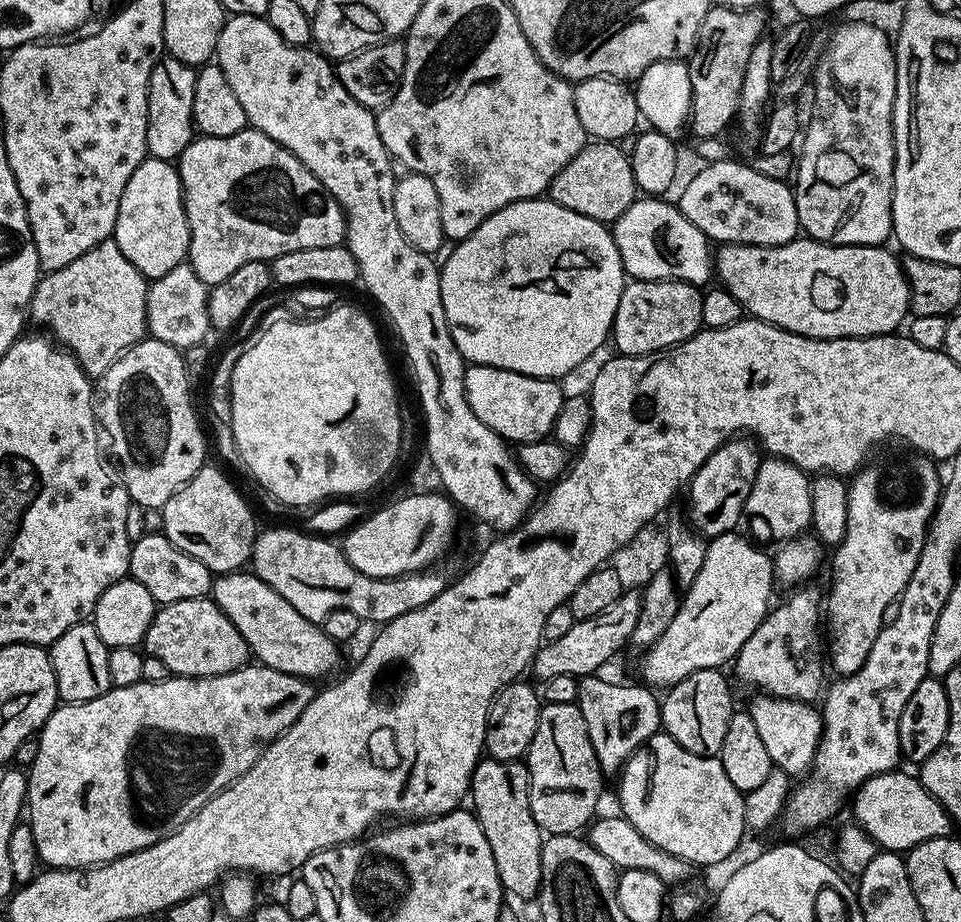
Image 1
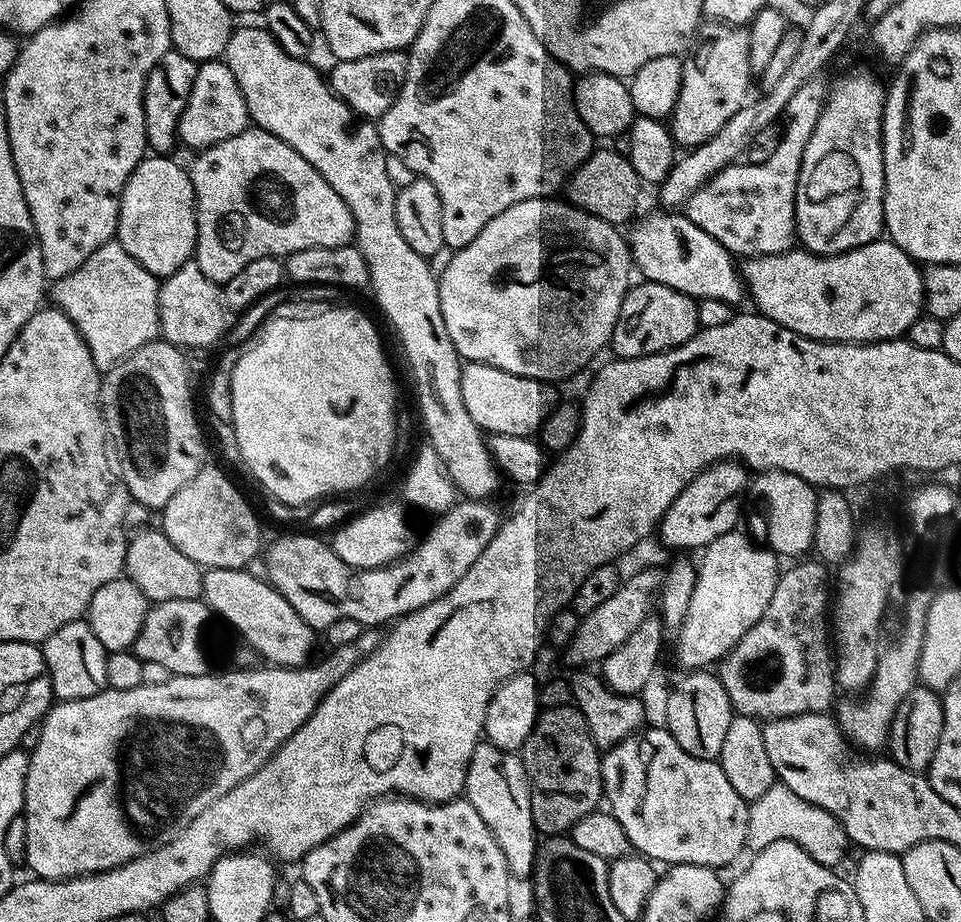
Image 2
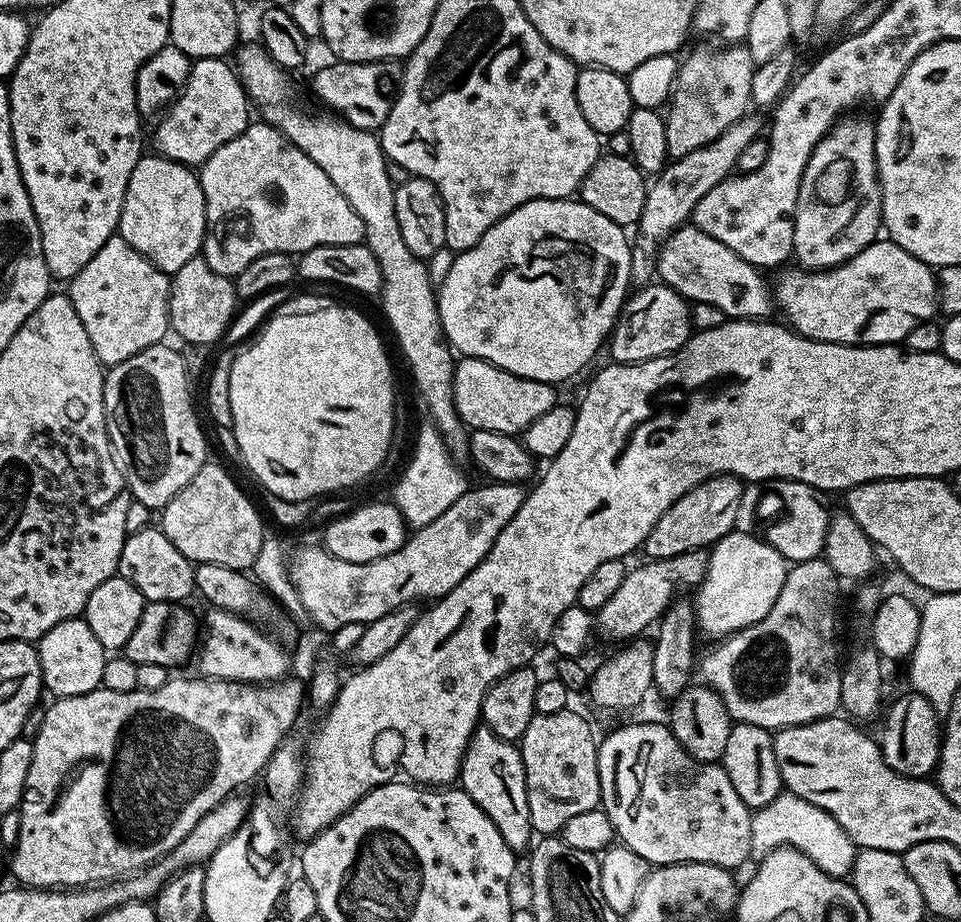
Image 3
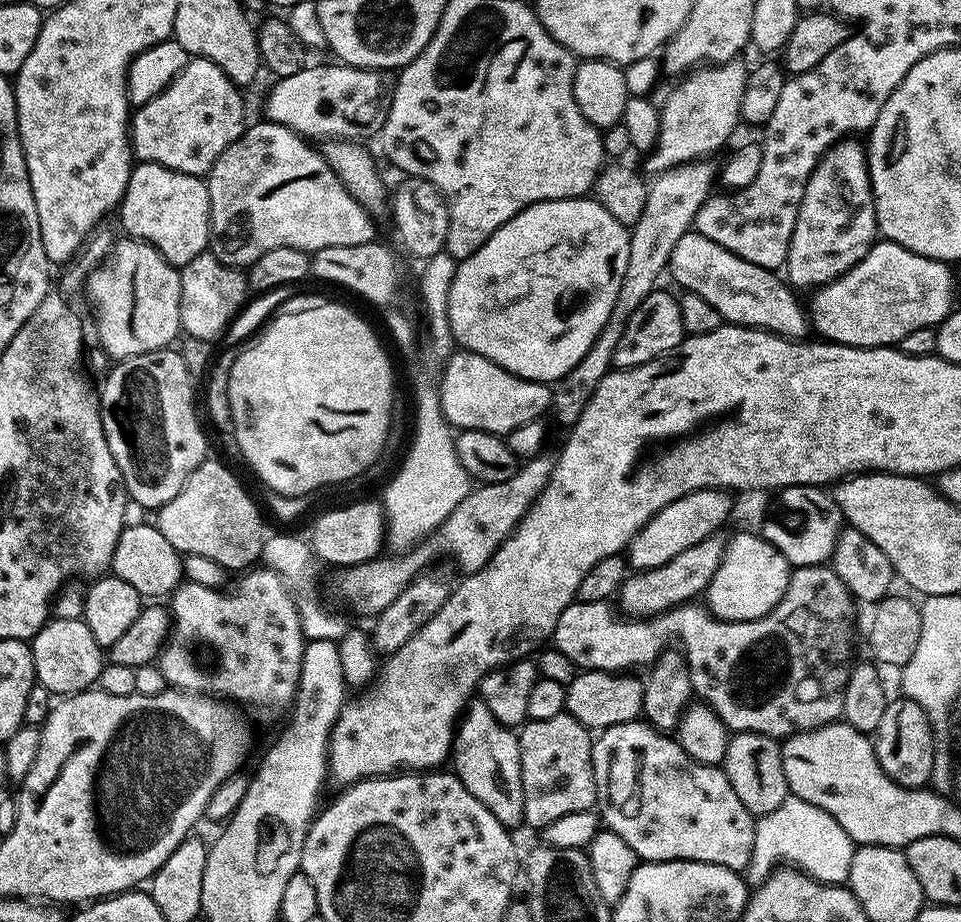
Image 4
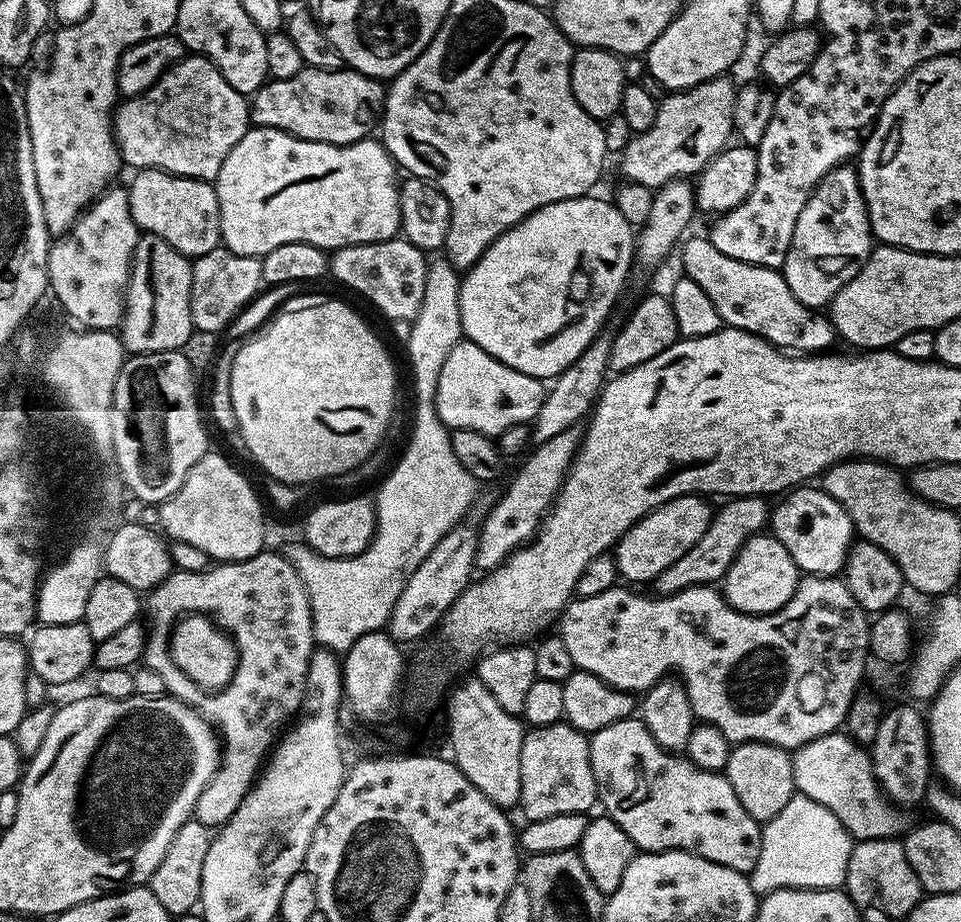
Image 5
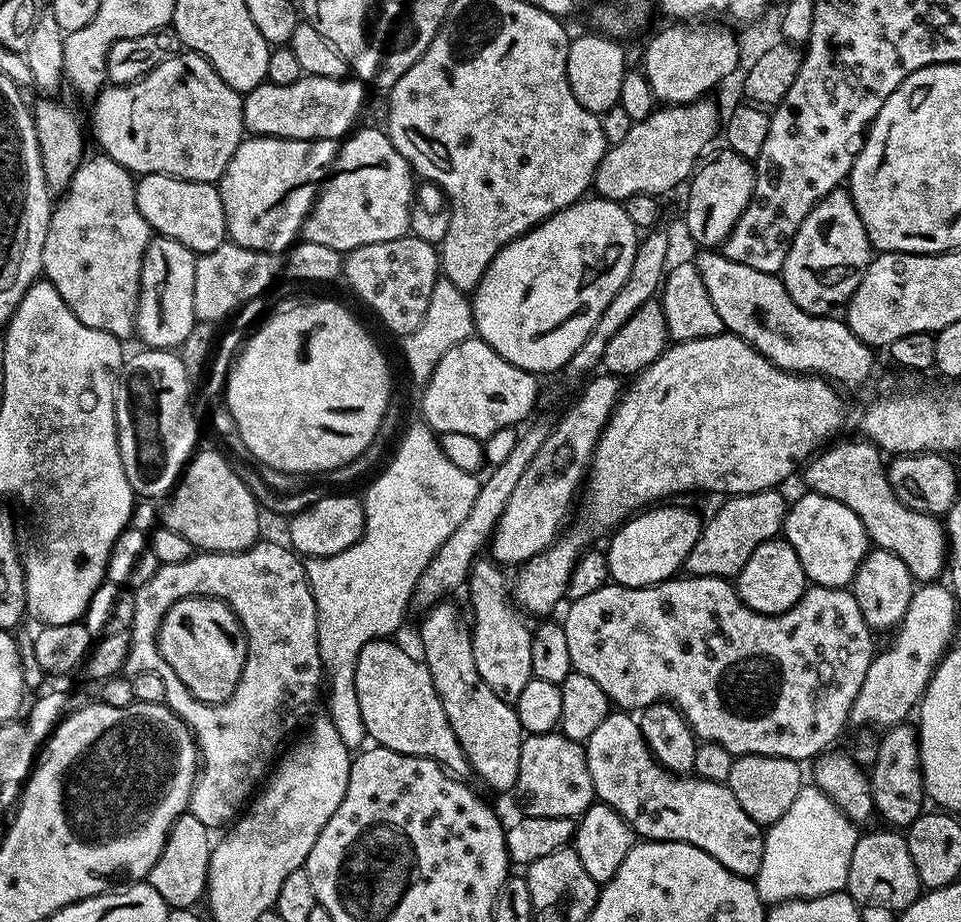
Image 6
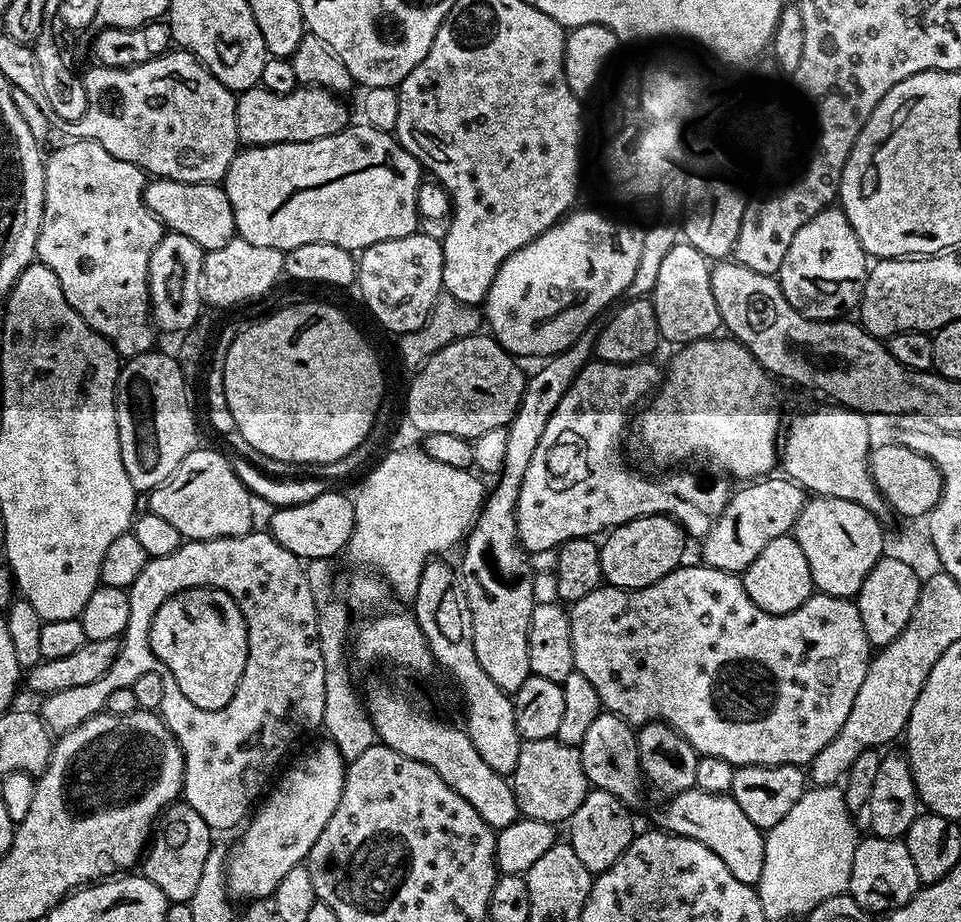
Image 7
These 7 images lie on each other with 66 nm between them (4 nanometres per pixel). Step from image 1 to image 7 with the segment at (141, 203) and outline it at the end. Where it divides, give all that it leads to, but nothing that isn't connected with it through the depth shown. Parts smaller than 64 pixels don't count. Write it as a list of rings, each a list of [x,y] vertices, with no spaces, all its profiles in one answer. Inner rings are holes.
[[[152,178],[145,183],[144,201],[167,231],[186,234],[186,238],[198,242],[198,246],[202,246],[205,252],[213,252],[218,250],[218,246],[226,246],[226,242],[236,236],[234,210],[230,206],[230,198],[226,198],[219,183],[191,184]]]

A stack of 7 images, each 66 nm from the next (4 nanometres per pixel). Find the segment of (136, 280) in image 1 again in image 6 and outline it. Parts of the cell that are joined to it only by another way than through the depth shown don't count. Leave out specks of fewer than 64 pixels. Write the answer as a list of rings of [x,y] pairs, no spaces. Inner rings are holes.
[[[153,235],[146,246],[140,271],[140,301],[136,311],[135,335],[140,336],[141,345],[152,350],[176,350],[190,330],[195,326],[194,310],[194,266],[197,253],[174,238]]]

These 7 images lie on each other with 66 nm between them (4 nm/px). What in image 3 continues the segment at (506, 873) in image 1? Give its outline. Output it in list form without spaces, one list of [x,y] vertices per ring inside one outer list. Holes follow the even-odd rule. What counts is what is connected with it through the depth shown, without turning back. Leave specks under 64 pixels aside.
[[[477,727],[464,751],[458,784],[466,794],[470,794],[470,798],[474,798],[474,802],[478,802],[478,806],[482,806],[486,818],[498,826],[498,834],[506,838],[506,846],[510,846],[512,852],[523,853],[523,848],[525,851],[533,843],[524,763],[520,749],[513,741],[498,738],[498,734],[489,728]]]

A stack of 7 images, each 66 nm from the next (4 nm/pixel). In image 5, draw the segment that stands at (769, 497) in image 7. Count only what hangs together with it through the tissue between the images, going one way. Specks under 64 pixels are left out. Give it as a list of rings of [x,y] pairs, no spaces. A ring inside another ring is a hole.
[[[738,496],[721,503],[724,505],[715,509],[710,526],[706,526],[706,534],[702,534],[702,538],[698,538],[698,542],[690,546],[690,550],[686,550],[686,554],[682,554],[682,558],[678,558],[674,566],[662,570],[662,574],[656,576],[655,591],[661,596],[669,596],[690,586],[703,584],[712,586],[723,581],[724,575],[730,570],[742,546],[750,537],[757,535],[763,529],[760,528],[763,524],[765,527],[769,523],[770,504],[768,503],[769,501],[763,496]]]

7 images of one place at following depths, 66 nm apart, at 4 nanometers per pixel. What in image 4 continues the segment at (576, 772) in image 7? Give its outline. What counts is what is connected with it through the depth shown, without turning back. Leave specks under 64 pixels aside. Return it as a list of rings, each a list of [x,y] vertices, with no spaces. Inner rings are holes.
[[[567,710],[562,714],[554,714],[554,718],[542,718],[541,720],[528,720],[519,729],[520,737],[520,761],[522,762],[522,790],[524,791],[524,824],[527,827],[543,830],[550,822],[558,822],[565,814],[574,814],[578,810],[589,810],[596,804],[596,783],[594,782],[594,770],[592,769],[592,745],[594,743],[593,733],[578,718],[574,718]]]

